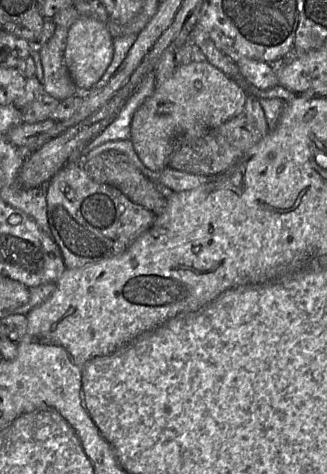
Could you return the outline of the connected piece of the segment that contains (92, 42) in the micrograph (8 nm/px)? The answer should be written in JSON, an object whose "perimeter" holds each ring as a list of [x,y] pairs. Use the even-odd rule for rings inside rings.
{"perimeter":[[[80,16],[69,28],[64,62],[79,92],[88,92],[101,79],[113,57],[113,36],[108,26],[94,18]]]}

